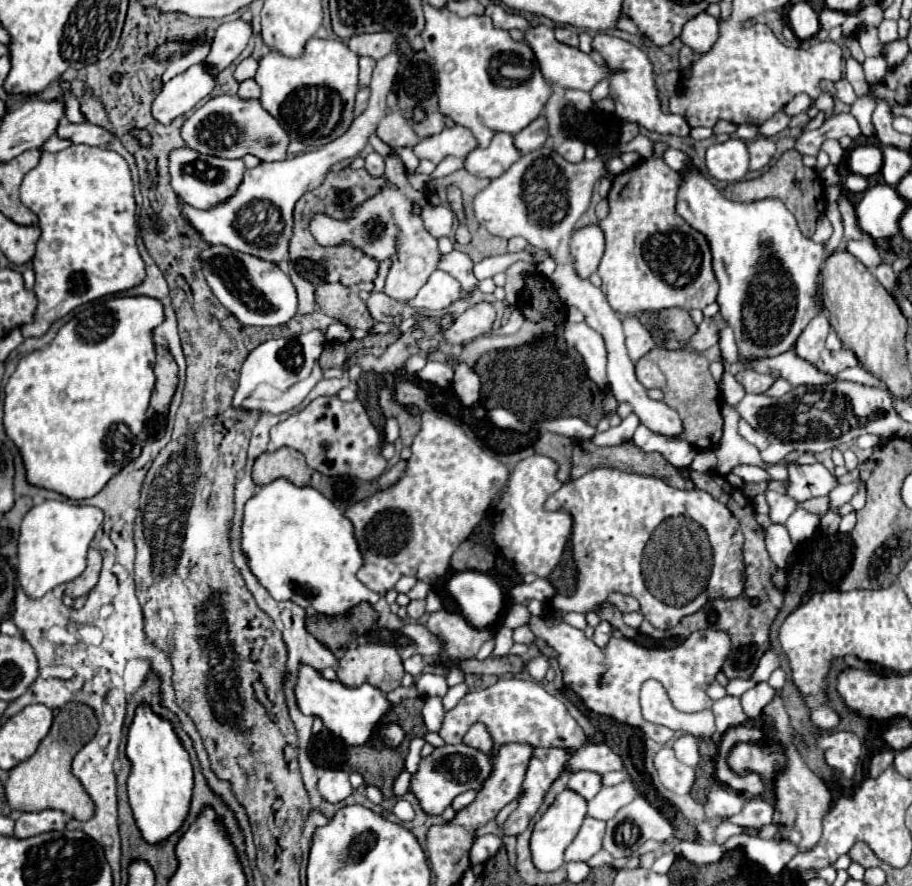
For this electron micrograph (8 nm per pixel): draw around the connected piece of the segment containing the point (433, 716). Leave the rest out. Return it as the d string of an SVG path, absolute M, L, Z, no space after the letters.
M428 696L424 700L424 708L422 708L422 716L424 716L424 724L430 732L438 732L442 718L444 718L444 708L442 708L442 698L440 696Z

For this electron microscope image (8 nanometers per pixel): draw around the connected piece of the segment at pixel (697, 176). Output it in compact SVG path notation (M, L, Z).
M698 170L688 174L684 178L684 184L680 186L678 196L678 214L692 224L698 232L702 232L712 250L712 266L716 280L720 284L718 292L718 304L722 318L732 326L736 346L738 346L738 362L744 366L750 366L754 360L760 358L772 358L778 354L784 354L788 350L794 350L798 336L804 332L804 328L810 324L812 318L816 318L824 304L820 300L820 268L826 258L824 246L816 244L814 240L802 236L794 214L780 202L780 200L758 200L750 204L736 204L728 200L722 192L714 188L714 184L704 178Z

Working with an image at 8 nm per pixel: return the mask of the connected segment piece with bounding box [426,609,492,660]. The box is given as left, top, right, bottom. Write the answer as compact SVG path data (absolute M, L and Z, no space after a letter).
M445 609L430 614L426 628L444 640L442 658L474 658L480 646L492 636L492 630L478 630L464 620L462 614L450 614Z

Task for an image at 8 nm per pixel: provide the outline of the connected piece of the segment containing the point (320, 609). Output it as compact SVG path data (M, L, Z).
M278 478L262 486L244 506L242 520L242 554L248 558L248 566L258 582L270 592L274 600L292 600L306 610L316 610L318 614L336 616L356 606L358 602L376 604L380 594L368 590L358 578L356 572L362 566L362 556L354 540L352 522L318 490L304 486L298 488L286 478Z

